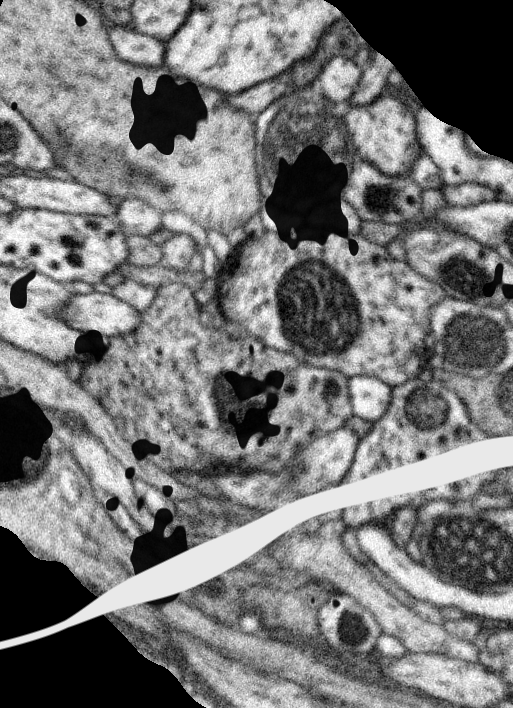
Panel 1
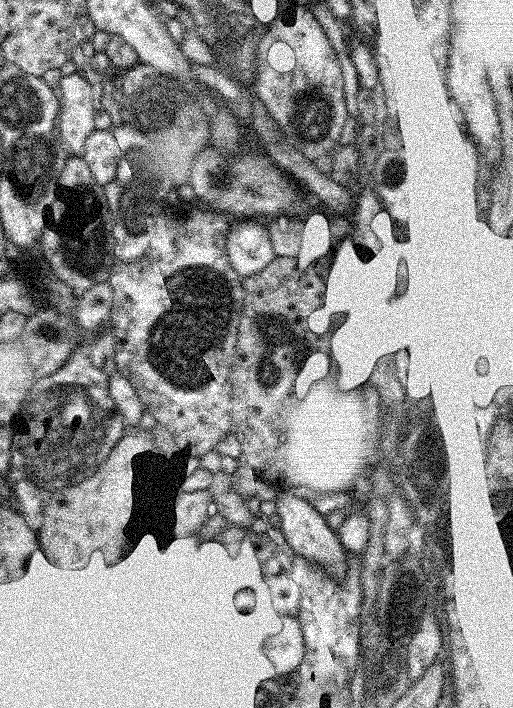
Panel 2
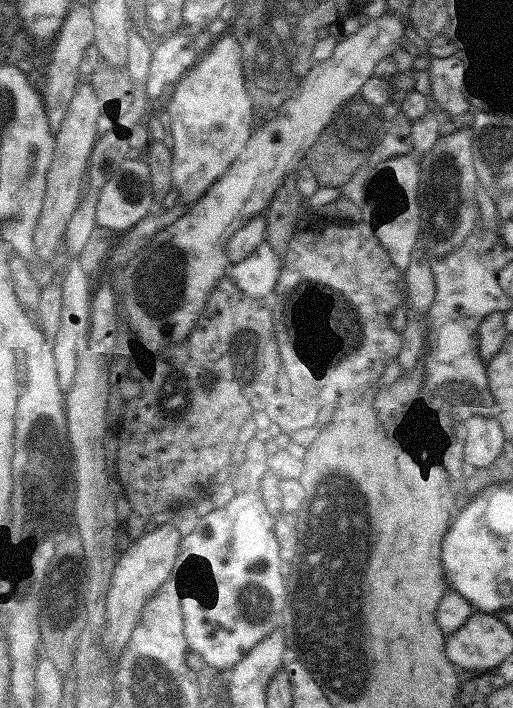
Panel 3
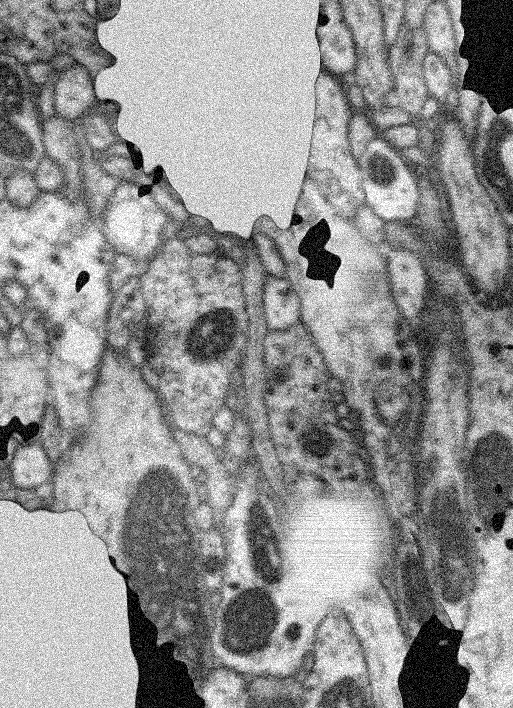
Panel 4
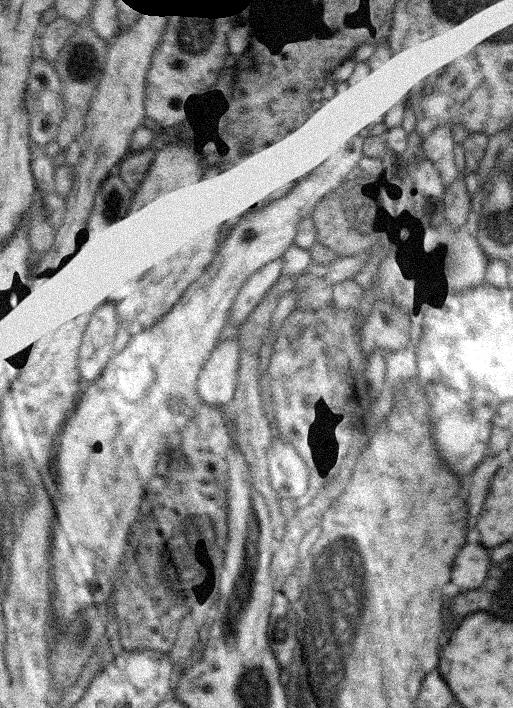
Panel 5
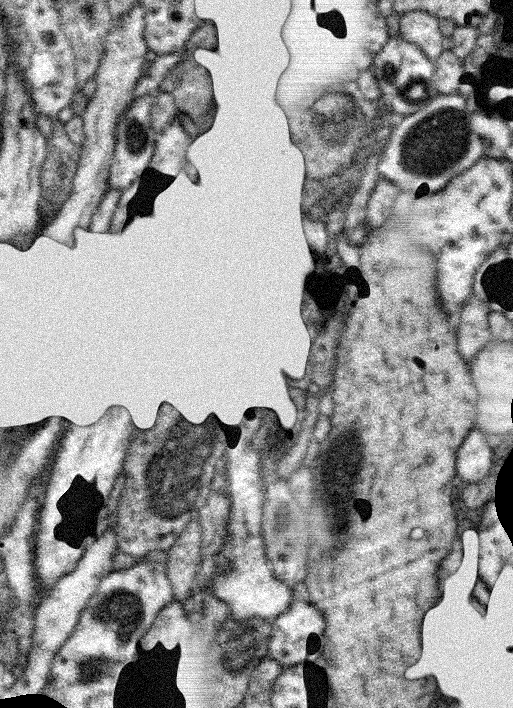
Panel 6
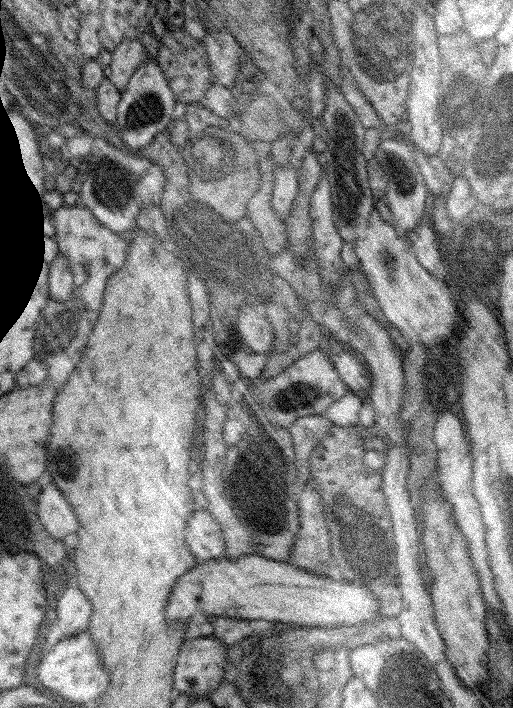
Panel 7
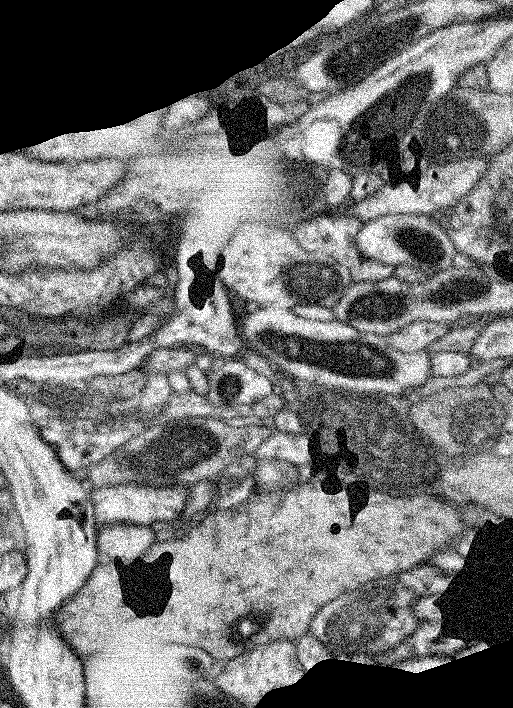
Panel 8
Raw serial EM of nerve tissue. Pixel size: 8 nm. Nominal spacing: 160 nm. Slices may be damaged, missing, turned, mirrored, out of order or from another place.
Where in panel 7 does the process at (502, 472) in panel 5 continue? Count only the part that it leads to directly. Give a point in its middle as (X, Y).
(20, 420)

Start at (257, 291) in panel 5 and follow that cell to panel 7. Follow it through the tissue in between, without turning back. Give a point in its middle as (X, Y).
(287, 179)

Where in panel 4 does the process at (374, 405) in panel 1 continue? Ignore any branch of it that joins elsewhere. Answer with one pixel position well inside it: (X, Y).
(282, 308)

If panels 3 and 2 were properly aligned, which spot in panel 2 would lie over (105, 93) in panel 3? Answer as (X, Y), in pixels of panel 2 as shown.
(445, 74)

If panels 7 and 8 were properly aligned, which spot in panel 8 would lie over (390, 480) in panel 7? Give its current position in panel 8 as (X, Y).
(127, 350)

